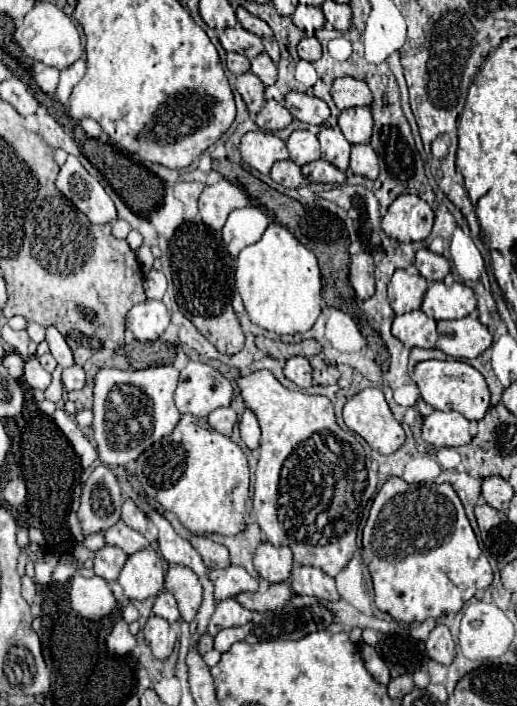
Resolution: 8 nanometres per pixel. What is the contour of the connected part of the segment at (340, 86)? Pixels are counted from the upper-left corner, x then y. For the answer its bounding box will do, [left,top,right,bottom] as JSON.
[331,76,373,110]

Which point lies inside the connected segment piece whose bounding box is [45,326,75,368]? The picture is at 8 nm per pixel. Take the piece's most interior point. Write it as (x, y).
(61, 352)

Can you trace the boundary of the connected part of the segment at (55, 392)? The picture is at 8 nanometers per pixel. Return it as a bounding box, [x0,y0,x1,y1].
[45,370,61,402]

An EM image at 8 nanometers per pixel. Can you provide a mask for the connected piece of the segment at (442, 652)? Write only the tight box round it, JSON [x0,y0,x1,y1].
[425,624,455,664]

